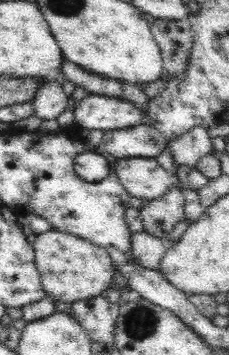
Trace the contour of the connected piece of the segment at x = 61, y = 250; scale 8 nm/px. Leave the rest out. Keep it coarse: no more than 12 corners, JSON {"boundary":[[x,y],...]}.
{"boundary":[[41,231],[33,260],[52,301],[73,304],[115,285],[109,252]]}

